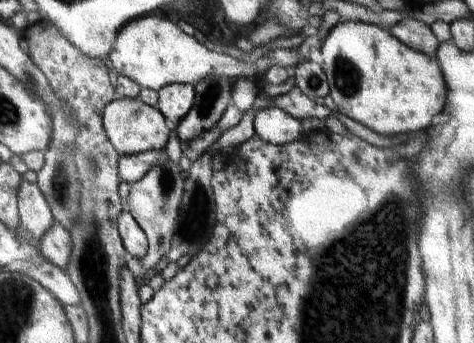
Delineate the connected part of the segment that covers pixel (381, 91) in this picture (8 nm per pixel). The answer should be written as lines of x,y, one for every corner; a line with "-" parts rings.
341,20
326,34
321,54
324,61
320,65
330,86
328,95
333,99
339,112
380,135
402,135
406,138
417,136
433,126
431,118
444,110
448,90
438,60
409,48
388,30
372,24

